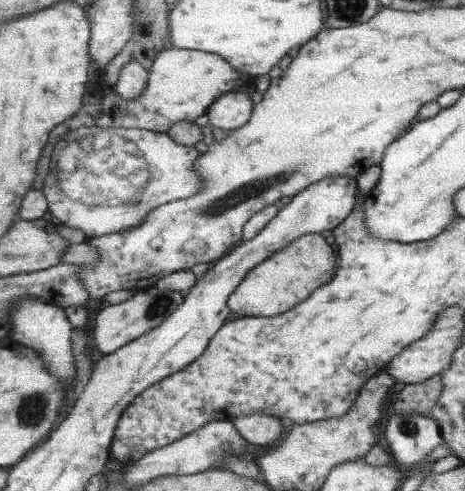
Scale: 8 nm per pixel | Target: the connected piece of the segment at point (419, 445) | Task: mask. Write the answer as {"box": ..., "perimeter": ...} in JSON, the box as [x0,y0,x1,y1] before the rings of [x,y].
{"box":[384,414,442,470],"perimeter":[[[394,414],[386,423],[384,437],[391,463],[404,470],[426,460],[427,455],[442,443],[438,425],[428,415]]]}

